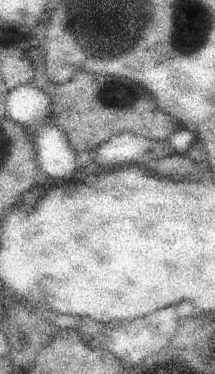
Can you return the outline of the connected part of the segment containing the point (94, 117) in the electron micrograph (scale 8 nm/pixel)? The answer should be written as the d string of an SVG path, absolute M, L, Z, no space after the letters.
M30 41L26 47L26 55L34 69L32 85L52 99L50 117L64 131L68 143L78 157L82 157L80 151L94 151L118 133L132 133L154 141L168 141L182 127L174 115L164 113L156 105L154 95L144 85L138 85L132 79L106 75L96 77L92 73L78 71L78 75L74 75L68 83L54 85L46 75L46 51L42 49L42 45Z

